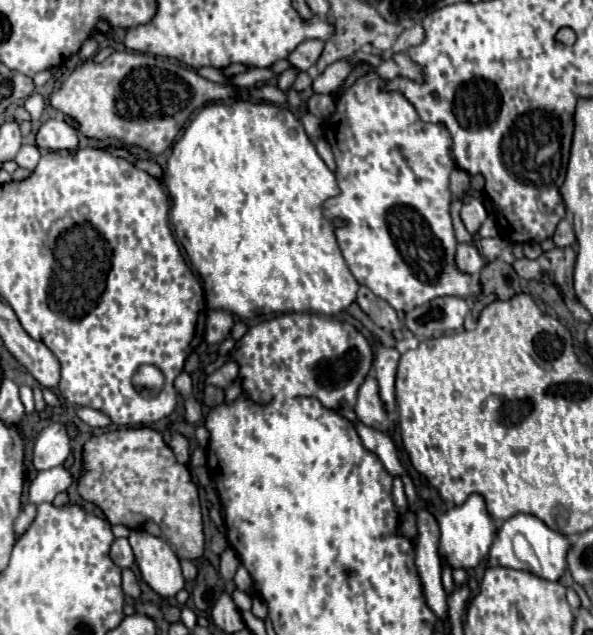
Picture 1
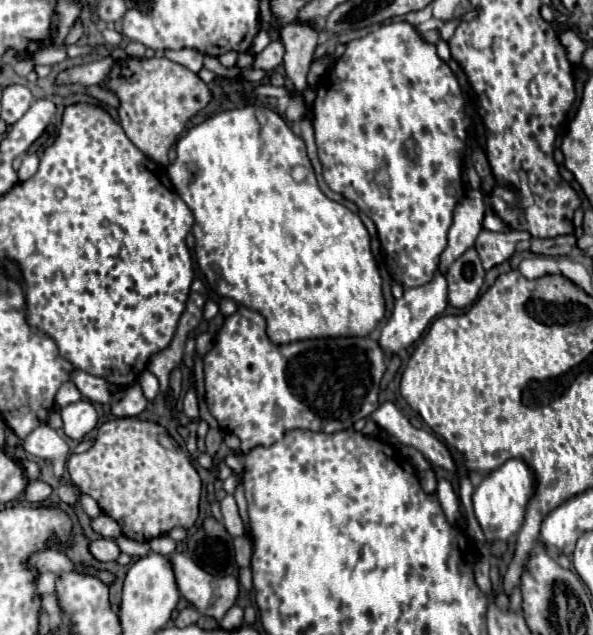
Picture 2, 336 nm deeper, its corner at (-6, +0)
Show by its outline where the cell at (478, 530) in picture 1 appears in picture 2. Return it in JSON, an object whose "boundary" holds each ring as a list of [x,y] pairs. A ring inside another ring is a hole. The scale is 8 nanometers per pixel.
{"boundary":[[[510,458],[500,468],[492,470],[472,496],[474,514],[484,530],[486,540],[488,542],[510,540],[510,536],[520,530],[520,526],[524,522],[526,506],[530,502],[530,496],[534,496],[534,494],[536,494],[536,474],[524,460]]]}

